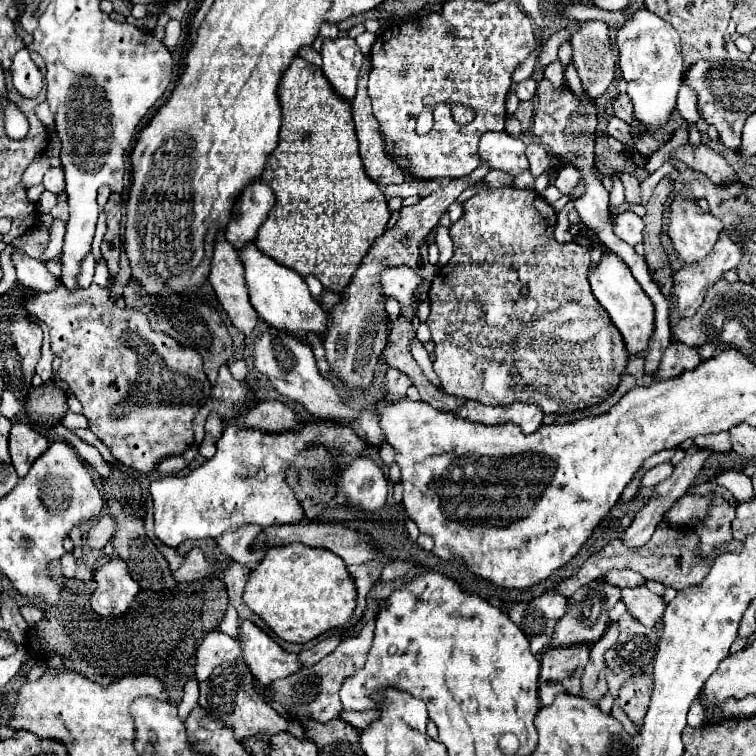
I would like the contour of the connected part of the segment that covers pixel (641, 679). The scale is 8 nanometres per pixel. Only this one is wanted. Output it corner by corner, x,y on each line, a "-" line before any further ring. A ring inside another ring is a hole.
648,674
626,680
618,692
618,704
628,714
628,718
632,718
632,722
636,722
638,732
640,732
644,714
648,710
650,694
652,694
652,678

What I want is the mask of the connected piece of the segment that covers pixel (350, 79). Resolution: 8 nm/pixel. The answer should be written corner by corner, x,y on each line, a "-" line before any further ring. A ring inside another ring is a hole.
350,36
336,40
326,38
320,54
322,72
332,88
346,100
352,100
356,94
356,78
362,66
362,52
356,46
356,40

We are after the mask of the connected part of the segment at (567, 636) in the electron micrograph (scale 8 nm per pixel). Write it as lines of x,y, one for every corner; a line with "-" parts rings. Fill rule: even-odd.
592,580
592,582
584,584
570,598
568,612
560,618
550,646
572,646
572,644
584,644
584,642
588,642
588,644
598,642
608,628
608,612
614,608
614,604
618,600
620,600
620,588
612,586
610,582

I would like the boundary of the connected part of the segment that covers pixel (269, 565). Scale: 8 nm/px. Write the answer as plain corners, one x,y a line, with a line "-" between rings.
288,544
288,546
270,546
264,560
256,570
250,572
246,590
244,590
246,606
256,612
282,640
286,642
310,642
320,634
342,628
350,622
352,612
356,608
356,584
346,570
346,564
340,556
324,548
310,548
306,544

